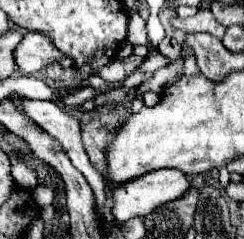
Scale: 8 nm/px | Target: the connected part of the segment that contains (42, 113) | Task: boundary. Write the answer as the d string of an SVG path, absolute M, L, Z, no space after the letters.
M21 99L21 107L27 117L31 117L37 125L41 125L51 137L61 141L65 147L71 163L83 173L87 183L91 185L97 203L103 205L105 201L105 181L103 175L89 163L89 157L83 149L81 143L81 121L73 115L63 113L57 103L53 101L31 101L31 99Z

